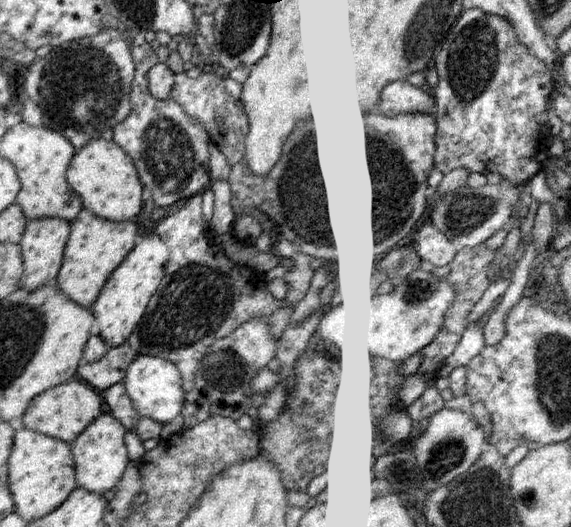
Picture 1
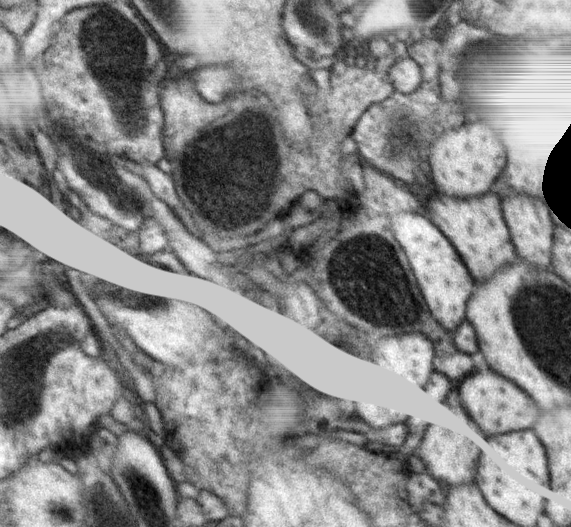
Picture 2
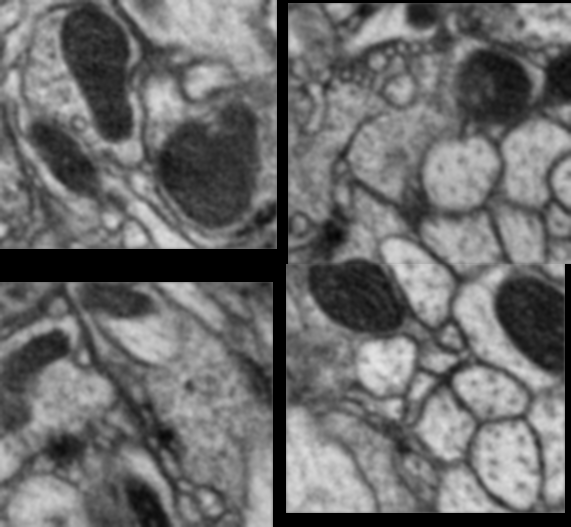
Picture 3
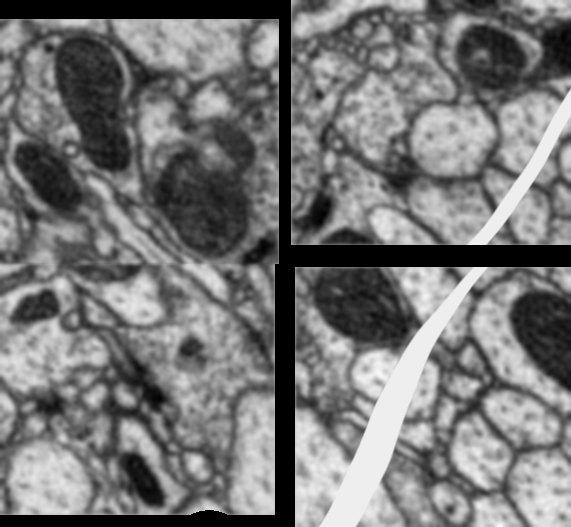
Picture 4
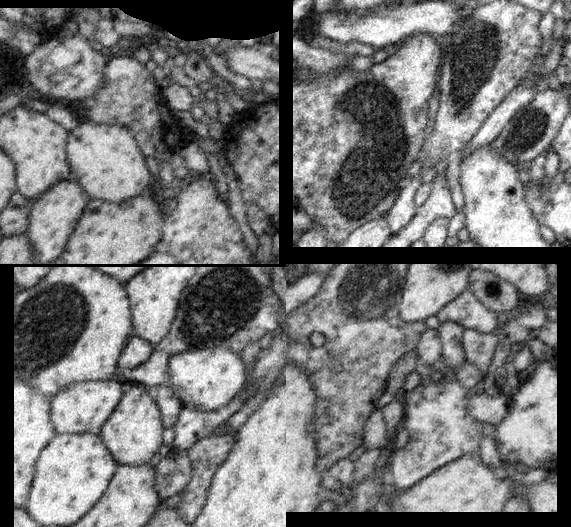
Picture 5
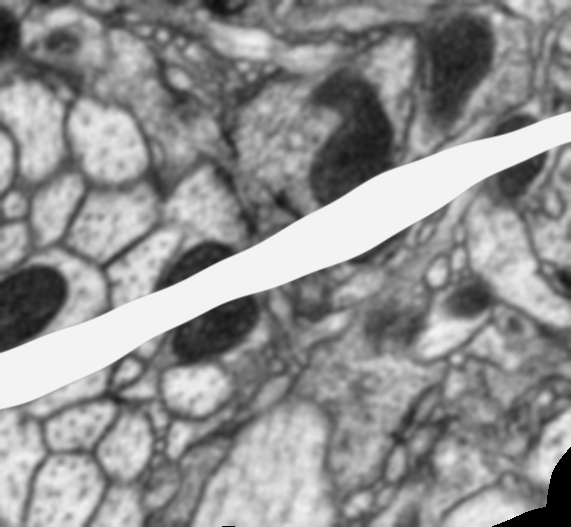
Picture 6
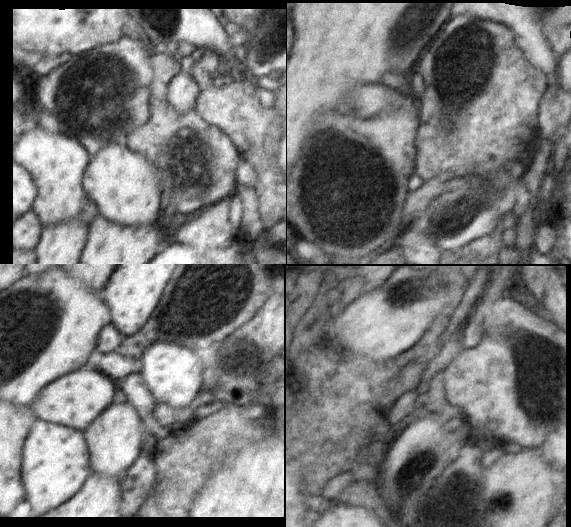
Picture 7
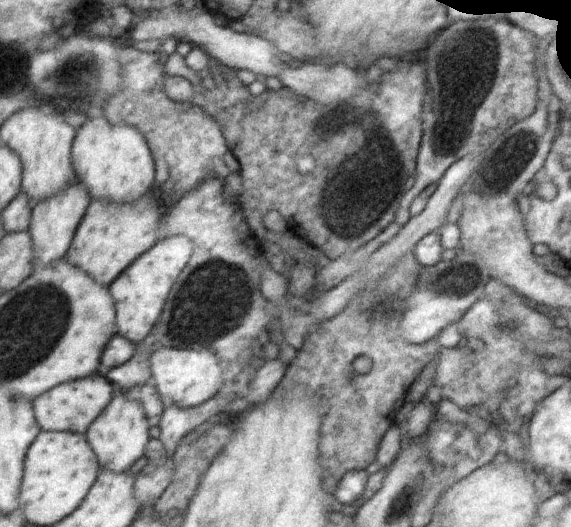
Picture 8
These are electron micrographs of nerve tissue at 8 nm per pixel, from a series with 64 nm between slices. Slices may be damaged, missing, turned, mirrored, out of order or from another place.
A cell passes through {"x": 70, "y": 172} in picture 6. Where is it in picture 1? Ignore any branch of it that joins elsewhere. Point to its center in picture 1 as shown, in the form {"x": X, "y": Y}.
{"x": 44, "y": 244}

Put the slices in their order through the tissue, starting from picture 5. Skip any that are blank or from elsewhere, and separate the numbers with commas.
5, 6, 8, 4, 3, 2, 7, 1

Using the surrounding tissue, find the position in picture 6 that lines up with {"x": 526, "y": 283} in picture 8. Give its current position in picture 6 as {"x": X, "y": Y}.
{"x": 534, "y": 304}

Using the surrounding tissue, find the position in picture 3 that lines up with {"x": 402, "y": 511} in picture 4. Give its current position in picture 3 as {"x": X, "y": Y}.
{"x": 371, "y": 484}

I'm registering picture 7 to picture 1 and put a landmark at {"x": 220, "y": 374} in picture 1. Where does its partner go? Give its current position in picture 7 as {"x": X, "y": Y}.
{"x": 237, "y": 362}

